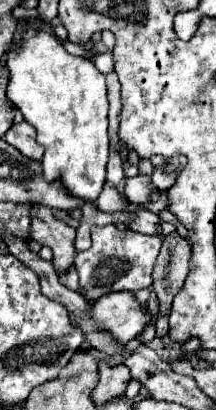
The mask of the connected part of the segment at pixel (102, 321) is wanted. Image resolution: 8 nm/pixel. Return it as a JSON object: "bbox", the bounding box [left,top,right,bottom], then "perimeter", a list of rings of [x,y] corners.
{"bbox":[88,291,154,345],"perimeter":[[[114,291],[102,295],[90,305],[88,317],[98,323],[98,327],[114,337],[120,345],[138,337],[146,323],[154,323],[154,317],[134,299],[130,291]]]}

